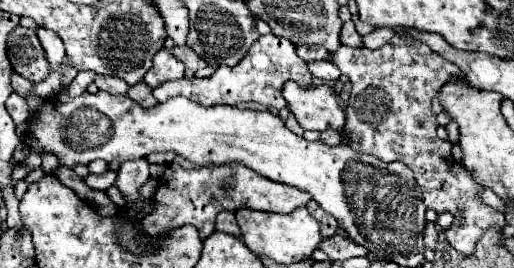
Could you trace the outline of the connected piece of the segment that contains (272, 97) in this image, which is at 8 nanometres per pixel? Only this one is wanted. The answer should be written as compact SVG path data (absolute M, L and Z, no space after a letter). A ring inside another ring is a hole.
M274 34L260 36L256 44L250 48L250 52L240 60L236 66L220 66L216 72L208 78L192 78L192 80L172 80L164 82L162 86L154 88L154 96L158 102L166 102L172 96L186 96L194 102L200 102L202 106L216 106L216 104L226 104L226 106L236 106L238 102L260 102L264 106L272 106L276 110L282 110L286 106L286 100L282 98L282 86L288 80L294 80L296 84L310 88L312 84L312 74L304 70L306 62L296 58L296 46L286 40L278 38ZM254 56L262 56L262 64L256 64Z

